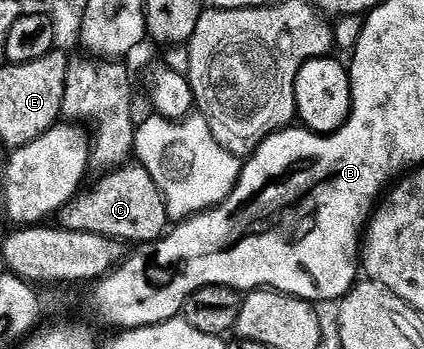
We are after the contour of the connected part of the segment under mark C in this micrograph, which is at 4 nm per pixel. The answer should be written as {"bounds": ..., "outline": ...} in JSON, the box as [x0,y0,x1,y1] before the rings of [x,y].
{"bounds":[60,161,171,245],"outline":[[[130,161],[124,167],[102,174],[100,178],[90,191],[82,190],[60,211],[60,226],[66,231],[106,235],[109,239],[120,239],[129,245],[156,243],[166,234],[171,220],[165,198],[146,167],[142,167],[140,162]]]}

